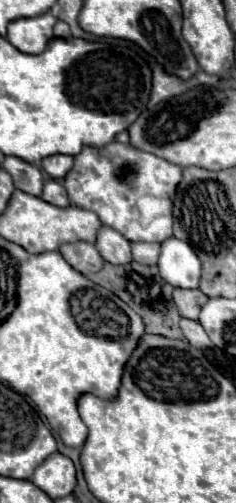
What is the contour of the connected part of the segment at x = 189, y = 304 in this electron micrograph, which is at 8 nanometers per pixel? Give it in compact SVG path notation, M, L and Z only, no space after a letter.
M175 290L173 294L175 304L179 308L179 314L189 320L197 320L201 306L207 302L207 296L201 290Z

